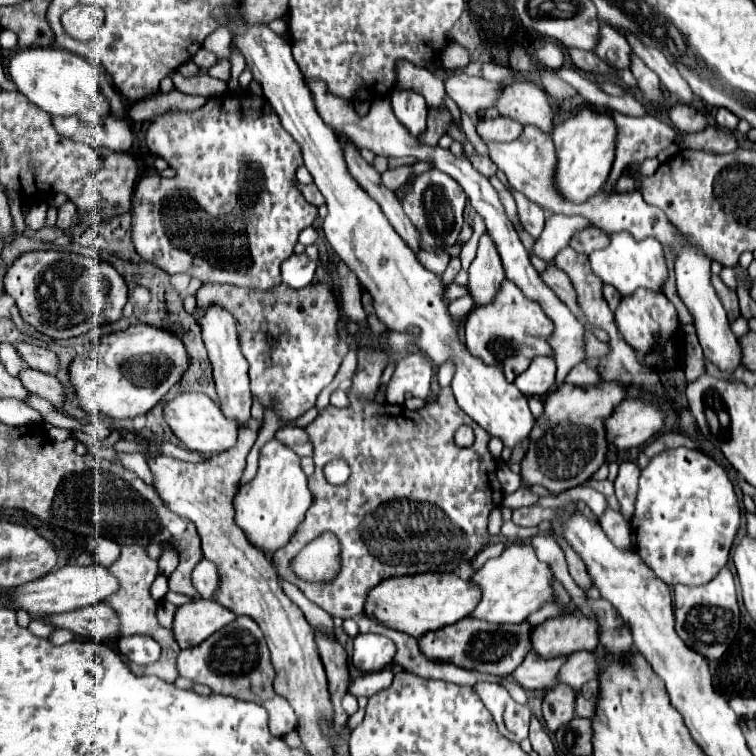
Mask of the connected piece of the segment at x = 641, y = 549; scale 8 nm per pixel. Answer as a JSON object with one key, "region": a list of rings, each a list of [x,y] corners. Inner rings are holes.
{"region":[[[687,447],[665,449],[655,455],[641,471],[635,515],[631,519],[633,549],[641,555],[641,559],[645,559],[645,565],[657,575],[657,579],[665,581],[669,587],[677,583],[691,587],[709,583],[727,565],[729,549],[739,529],[739,521],[741,511],[735,489],[725,469],[717,465],[709,455]]]}

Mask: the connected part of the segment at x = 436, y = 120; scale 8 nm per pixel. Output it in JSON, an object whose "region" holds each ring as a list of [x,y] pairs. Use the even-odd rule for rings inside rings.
{"region":[[[429,109],[429,119],[427,119],[427,131],[419,137],[421,143],[427,145],[437,145],[439,137],[445,135],[445,127],[451,123],[451,115],[447,109],[443,111],[433,111]]]}

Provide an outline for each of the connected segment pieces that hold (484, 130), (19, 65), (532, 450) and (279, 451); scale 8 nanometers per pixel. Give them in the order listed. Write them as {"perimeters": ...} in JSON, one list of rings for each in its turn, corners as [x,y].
{"perimeters":[[[[495,117],[489,121],[483,119],[477,123],[477,133],[485,141],[513,141],[521,135],[521,131],[523,125],[509,117]]],[[[29,47],[21,49],[13,55],[9,63],[9,75],[31,103],[49,115],[75,115],[81,113],[89,103],[89,97],[99,93],[97,69],[89,65],[85,57],[79,57],[65,49],[45,49],[45,47]]],[[[603,381],[593,387],[575,387],[575,385],[561,385],[553,393],[545,397],[545,413],[537,419],[533,431],[531,431],[531,443],[523,459],[521,477],[527,485],[541,485],[549,489],[551,493],[563,493],[567,489],[573,489],[587,479],[605,463],[607,459],[607,431],[605,431],[605,419],[615,411],[615,407],[625,399],[629,387],[621,387],[621,383]]],[[[273,439],[261,449],[259,471],[253,481],[243,485],[235,495],[235,523],[257,549],[275,553],[277,547],[283,547],[295,533],[313,499],[307,475],[301,469],[301,457],[297,457],[297,453],[285,447],[279,439]]]]}

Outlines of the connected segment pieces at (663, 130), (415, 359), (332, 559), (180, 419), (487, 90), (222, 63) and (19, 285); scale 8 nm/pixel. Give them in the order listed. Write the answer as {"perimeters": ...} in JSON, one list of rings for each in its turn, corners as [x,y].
{"perimeters":[[[[599,107],[601,113],[609,113],[611,119],[615,121],[615,127],[617,127],[617,139],[615,139],[615,161],[613,161],[613,167],[611,167],[611,175],[603,187],[605,193],[611,193],[617,179],[621,177],[623,169],[627,165],[633,165],[633,163],[639,163],[647,157],[655,157],[661,149],[665,149],[667,145],[671,145],[675,141],[675,137],[679,135],[679,131],[675,131],[667,121],[663,119],[657,119],[655,115],[647,115],[647,117],[627,117],[619,111],[611,111],[607,107]]],[[[421,351],[401,359],[387,385],[387,403],[403,405],[405,395],[427,399],[433,381],[433,363]]],[[[323,533],[317,539],[313,539],[313,543],[309,543],[295,559],[293,559],[293,571],[307,581],[331,581],[337,575],[339,569],[339,541],[337,537],[331,533]]],[[[183,393],[177,399],[165,403],[165,419],[173,433],[185,443],[189,451],[197,451],[205,457],[229,451],[237,443],[237,421],[229,419],[215,401],[203,393]]],[[[453,75],[445,79],[447,95],[457,103],[461,111],[465,111],[473,119],[481,109],[489,109],[493,105],[499,87],[501,83],[491,83],[481,77],[469,75]]],[[[225,57],[217,59],[217,63],[211,69],[207,69],[207,73],[217,79],[229,79],[229,71],[231,71],[231,61]]],[[[33,251],[21,255],[5,273],[5,291],[15,299],[23,321],[51,339],[83,335],[93,315],[99,315],[105,323],[119,321],[129,299],[125,279],[111,263],[69,251]]]]}

